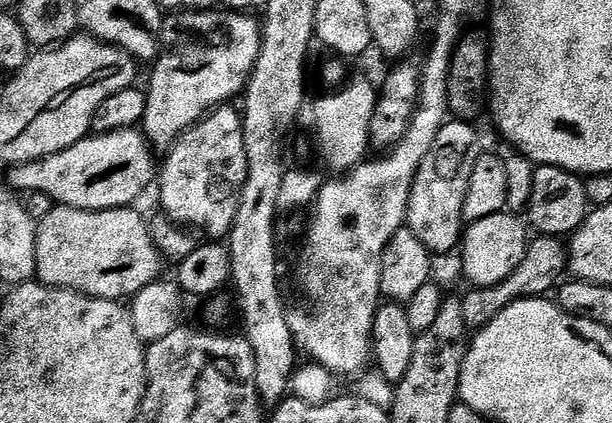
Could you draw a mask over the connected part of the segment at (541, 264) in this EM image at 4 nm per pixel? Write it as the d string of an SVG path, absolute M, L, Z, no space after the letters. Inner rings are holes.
M557 237L534 238L525 250L523 261L519 261L519 269L515 269L511 277L494 287L473 287L465 296L460 296L465 326L470 329L486 327L495 317L499 317L499 313L503 313L503 309L507 309L515 301L548 296L562 282L561 274L566 274L566 271L566 244Z

